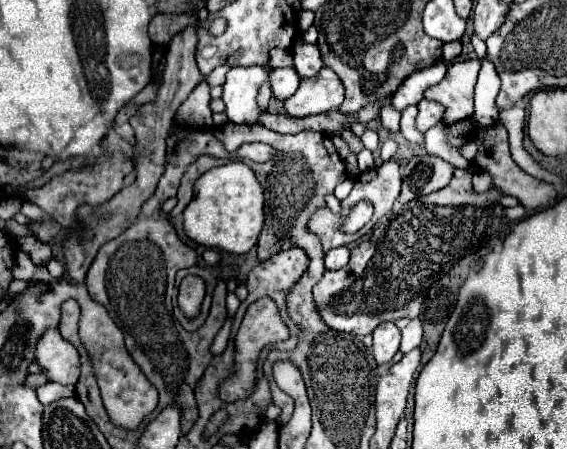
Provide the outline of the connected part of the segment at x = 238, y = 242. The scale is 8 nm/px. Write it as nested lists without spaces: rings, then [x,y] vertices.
[[[241,161],[219,165],[203,173],[195,181],[195,197],[183,211],[185,233],[199,245],[227,251],[247,253],[255,243],[265,223],[265,195],[251,167]]]

